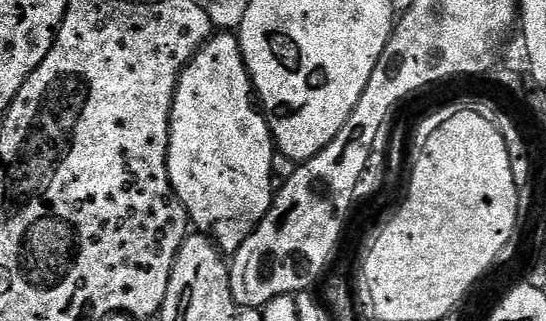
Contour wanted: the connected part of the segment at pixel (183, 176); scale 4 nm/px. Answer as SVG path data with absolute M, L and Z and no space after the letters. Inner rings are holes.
M237 34L211 35L178 79L174 104L170 110L168 177L191 224L201 234L210 236L218 250L227 257L234 256L240 245L248 241L274 203L276 183L270 180L274 175L274 155L274 138L270 135L265 114L256 102L254 83L250 79L249 69L244 65Z

